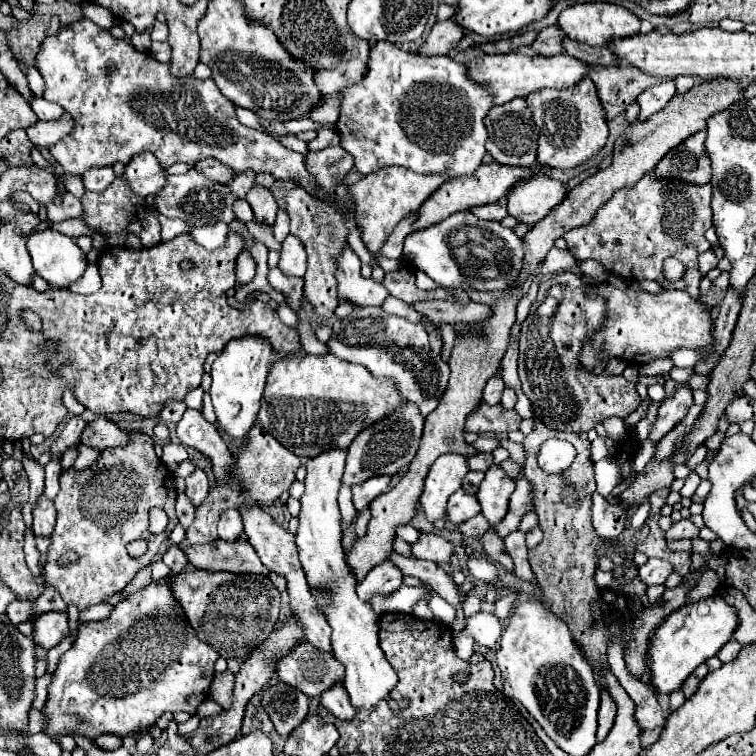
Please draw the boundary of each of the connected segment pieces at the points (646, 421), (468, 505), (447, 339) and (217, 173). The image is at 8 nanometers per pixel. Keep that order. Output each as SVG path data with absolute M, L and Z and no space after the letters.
M652 402L653 410L648 411L648 415L644 417L634 428L635 435L641 443L645 441L650 434L651 426L654 423L658 409L660 407L660 403Z
M461 489L455 491L447 503L447 517L455 527L461 525L463 521L475 517L479 511L481 511L481 507L479 507L479 501L475 499L475 495L469 495Z
M441 323L441 337L443 337L441 358L447 363L451 354L451 349L453 348L453 341L455 341L453 325L443 325L443 323Z
M213 157L207 159L207 161L199 161L199 163L195 163L195 167L201 169L209 179L219 181L219 183L223 183L223 185L229 185L229 183L235 179L235 173L231 173L231 169L227 169L227 165L215 161Z

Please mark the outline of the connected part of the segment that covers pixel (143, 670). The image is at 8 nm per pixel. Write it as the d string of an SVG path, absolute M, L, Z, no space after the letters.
M169 581L151 583L145 589L129 595L115 605L113 613L105 621L87 621L79 627L79 635L69 651L65 651L53 673L53 681L47 687L47 701L43 707L43 733L49 737L83 735L99 737L111 733L117 737L143 735L155 725L155 719L163 713L187 711L195 715L199 703L209 695L209 685L215 675L215 661L219 655L203 641L197 639L181 605L173 599Z

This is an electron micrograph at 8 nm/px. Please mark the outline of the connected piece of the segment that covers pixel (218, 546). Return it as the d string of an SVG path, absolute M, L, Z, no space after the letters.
M217 539L211 545L193 545L185 553L189 557L189 563L193 563L197 569L269 575L269 569L259 561L255 549L249 543L227 543Z

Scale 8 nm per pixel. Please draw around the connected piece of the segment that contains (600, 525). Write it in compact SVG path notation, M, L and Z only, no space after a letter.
M599 493L593 495L593 527L599 537L613 541L621 535L625 529L627 511L619 505L611 505L605 497L599 497Z

